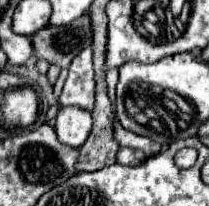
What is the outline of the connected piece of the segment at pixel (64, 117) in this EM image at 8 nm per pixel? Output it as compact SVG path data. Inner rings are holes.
M62 108L56 116L56 134L62 144L68 144L72 148L80 148L92 128L90 112L82 108Z

